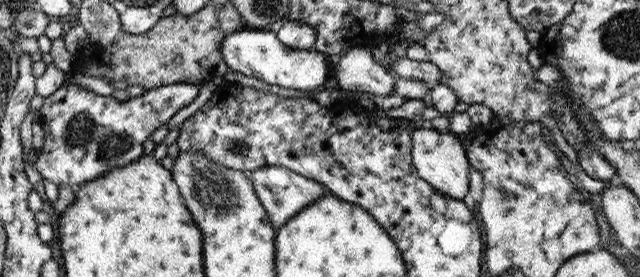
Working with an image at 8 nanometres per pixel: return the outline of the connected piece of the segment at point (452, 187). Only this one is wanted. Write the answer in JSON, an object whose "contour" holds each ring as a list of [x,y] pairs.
{"contour":[[[423,126],[411,132],[410,161],[417,174],[438,193],[461,200],[468,191],[469,165],[463,141],[451,132],[442,132]]]}

